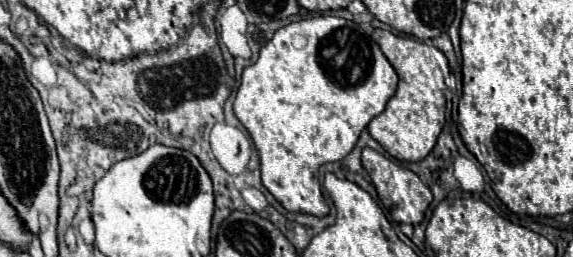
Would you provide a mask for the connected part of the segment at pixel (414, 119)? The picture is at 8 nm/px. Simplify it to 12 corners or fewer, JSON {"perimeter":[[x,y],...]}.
{"perimeter":[[390,30],[372,38],[400,82],[368,132],[418,162],[444,126],[448,60]]}

